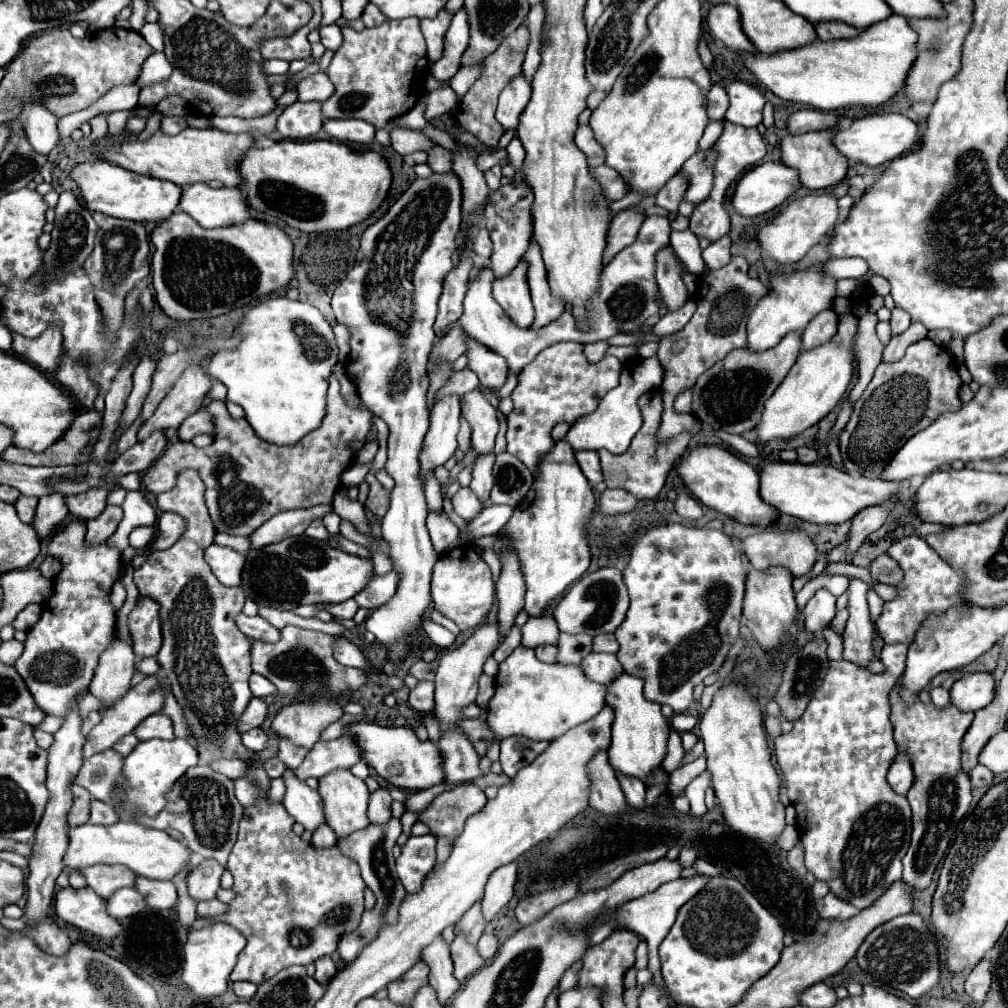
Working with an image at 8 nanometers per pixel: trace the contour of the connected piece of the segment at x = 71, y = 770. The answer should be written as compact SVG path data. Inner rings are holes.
M77 697L77 701L71 705L69 713L65 715L65 721L61 725L61 729L53 735L55 741L49 747L49 765L47 765L47 789L49 789L49 801L45 807L45 813L41 817L41 823L35 831L35 851L33 857L29 859L29 879L27 879L27 887L29 887L29 897L27 897L27 907L25 907L25 919L37 921L41 917L45 917L51 909L53 903L53 891L55 891L55 879L59 877L59 873L63 871L63 853L67 849L67 831L69 831L69 823L67 823L67 813L71 809L71 785L75 775L81 769L83 763L83 745L85 745L85 735L81 733L81 723L83 717L79 715L79 703L81 697Z

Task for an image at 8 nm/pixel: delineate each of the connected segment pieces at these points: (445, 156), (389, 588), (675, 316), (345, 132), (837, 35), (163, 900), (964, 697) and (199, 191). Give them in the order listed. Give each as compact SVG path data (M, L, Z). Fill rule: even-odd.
M433 145L429 151L427 151L429 159L427 159L427 165L435 171L435 173L447 173L451 171L451 151L447 151L445 147L441 145Z
M391 571L391 573L383 575L383 577L375 575L373 581L367 585L367 589L357 593L353 599L357 601L359 607L363 607L367 611L373 611L379 605L387 603L395 595L397 583L399 583L399 573L395 573L395 571Z
M688 300L682 308L662 316L658 323L653 326L652 334L663 336L681 330L691 319L696 308L695 301Z
M323 119L323 129L337 141L371 143L375 137L375 127L367 125L367 121L359 121L359 119L347 119L347 121Z
M825 21L825 23L815 23L817 35L821 41L833 41L833 39L851 39L857 37L859 31L855 27L843 25L839 21Z
M139 877L135 887L139 889L139 893L143 893L151 909L165 911L165 909L177 907L177 889L171 881L151 881L151 879Z
M979 671L967 677L961 677L951 687L951 701L961 711L977 711L987 707L995 695L995 677L993 673Z
M205 183L183 187L177 209L189 213L205 229L237 225L251 219L247 195L239 187L213 189Z

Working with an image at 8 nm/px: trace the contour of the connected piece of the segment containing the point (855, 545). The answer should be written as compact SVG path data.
M877 505L877 507L869 507L863 509L859 515L855 515L851 519L851 529L847 533L847 555L845 555L845 563L851 563L851 557L855 555L855 551L859 549L859 545L865 541L865 537L869 533L873 533L875 529L879 529L893 505Z

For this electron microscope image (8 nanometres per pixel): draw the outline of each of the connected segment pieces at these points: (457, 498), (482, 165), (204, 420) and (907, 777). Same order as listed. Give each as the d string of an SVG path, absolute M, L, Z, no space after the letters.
M461 487L461 489L453 495L451 501L453 501L455 513L457 513L459 517L463 517L465 521L473 519L473 517L483 509L481 501L475 497L475 493L471 493L469 487Z
M505 149L495 150L492 153L482 153L477 158L477 167L482 171L487 171L499 163L499 160L507 156Z
M205 407L199 409L195 415L191 415L191 417L187 417L187 419L183 421L183 425L179 427L177 437L179 437L181 441L191 441L191 439L193 439L195 435L199 435L199 433L213 433L211 415L205 411Z
M897 755L891 769L889 769L889 775L887 775L887 781L891 785L891 789L899 795L907 795L907 789L911 789L913 785L913 773L911 773L911 763L907 757L901 757Z

